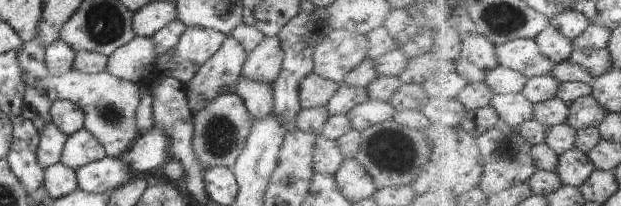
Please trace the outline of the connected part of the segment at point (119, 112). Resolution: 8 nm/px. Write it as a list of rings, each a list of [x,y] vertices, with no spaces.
[[[36,39],[23,42],[23,46],[17,50],[17,64],[25,86],[33,86],[43,96],[47,96],[49,102],[65,100],[79,106],[84,113],[84,128],[101,142],[107,156],[123,154],[140,135],[137,132],[135,110],[139,108],[141,94],[133,82],[122,80],[106,71],[83,73],[74,67],[65,74],[51,74],[45,65],[45,48]]]

